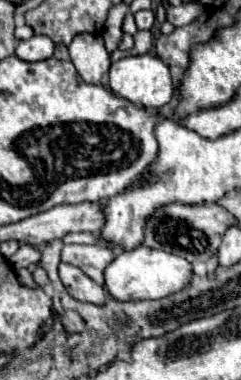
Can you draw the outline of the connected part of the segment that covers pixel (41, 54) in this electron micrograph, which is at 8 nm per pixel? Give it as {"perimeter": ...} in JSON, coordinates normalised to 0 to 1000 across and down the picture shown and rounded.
{"perimeter":[[[141,92],[108,108],[83,108],[66,124],[66,150],[91,161],[174,161],[224,145],[224,113],[191,92]]]}

